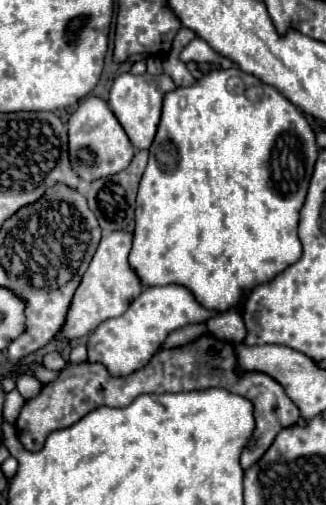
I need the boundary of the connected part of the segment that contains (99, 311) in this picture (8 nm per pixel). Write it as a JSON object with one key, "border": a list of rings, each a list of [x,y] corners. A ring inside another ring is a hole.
{"border":[[[114,231],[114,233],[108,233],[102,237],[102,241],[88,265],[88,271],[84,273],[84,279],[80,281],[80,287],[76,289],[76,295],[72,297],[64,327],[60,329],[60,335],[56,335],[56,341],[70,341],[70,339],[88,335],[102,321],[120,317],[130,307],[130,303],[142,293],[140,279],[128,265],[130,245],[132,245],[132,235],[126,231]]]}

